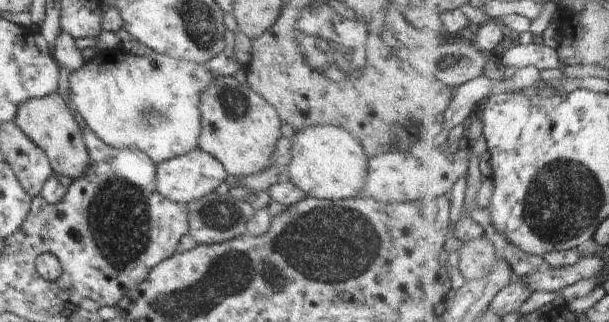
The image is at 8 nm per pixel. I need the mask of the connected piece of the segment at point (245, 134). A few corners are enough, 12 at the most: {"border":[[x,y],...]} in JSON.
{"border":[[231,76],[201,93],[197,148],[227,175],[267,170],[283,124]]}

